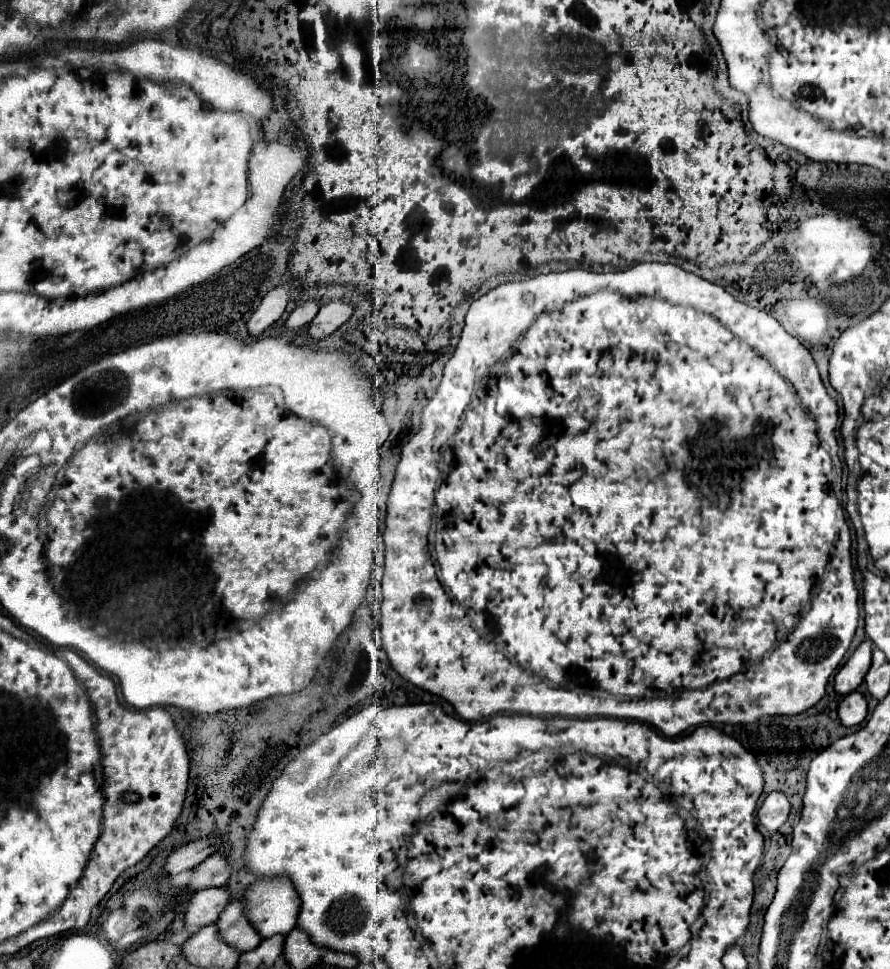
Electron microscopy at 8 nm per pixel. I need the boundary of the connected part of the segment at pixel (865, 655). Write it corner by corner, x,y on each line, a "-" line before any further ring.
864,640
856,648
856,652
850,656
850,660
834,676
834,692
838,696
850,694
862,684
866,670
870,668
870,658
872,658
872,644
870,644
870,640

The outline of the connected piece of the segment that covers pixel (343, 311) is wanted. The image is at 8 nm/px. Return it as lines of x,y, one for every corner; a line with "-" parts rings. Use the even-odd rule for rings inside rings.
332,300
320,308
316,318
308,326
308,336
312,342
318,342
332,332
336,332
352,316
352,306
342,300

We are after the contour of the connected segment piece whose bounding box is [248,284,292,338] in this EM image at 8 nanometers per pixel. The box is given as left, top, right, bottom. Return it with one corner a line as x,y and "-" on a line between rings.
282,284
282,286
276,286
274,290
270,290
262,304
256,308
256,312
252,314
252,318
248,320
248,332
250,336
258,338
264,334
264,330
268,326
272,326
286,310
286,304
288,304
288,298
290,298
290,284

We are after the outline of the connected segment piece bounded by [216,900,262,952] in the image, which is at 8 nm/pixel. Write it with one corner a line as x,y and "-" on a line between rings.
242,900
230,902
224,908
224,912
216,920
216,928
218,928
218,936
226,944
230,944
232,948
236,948
238,952
250,952
262,940
252,930
252,926
248,924
248,920
244,916
244,902

